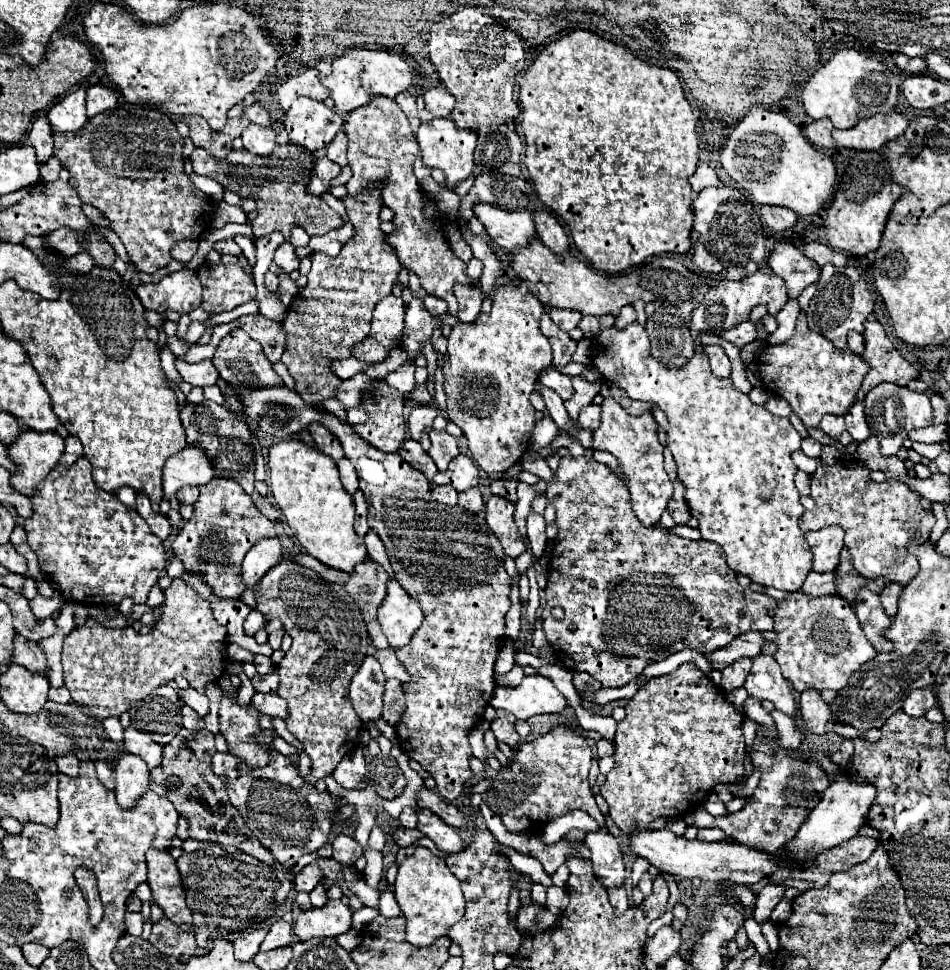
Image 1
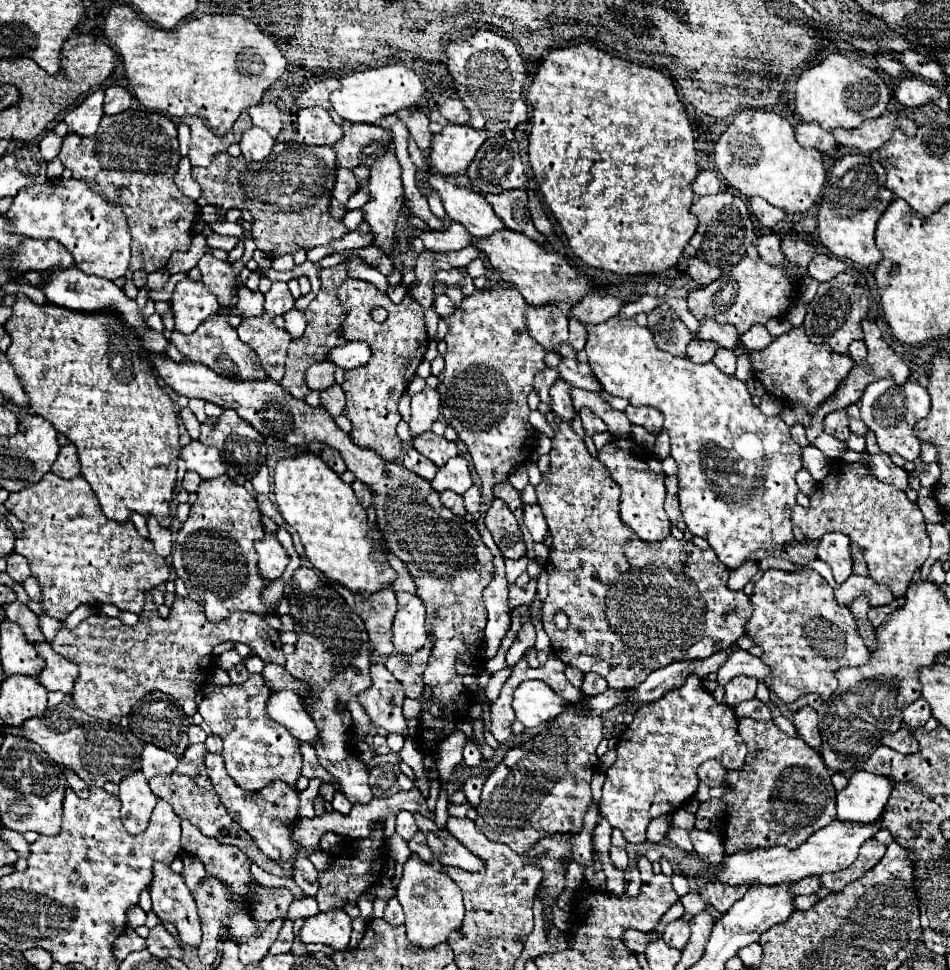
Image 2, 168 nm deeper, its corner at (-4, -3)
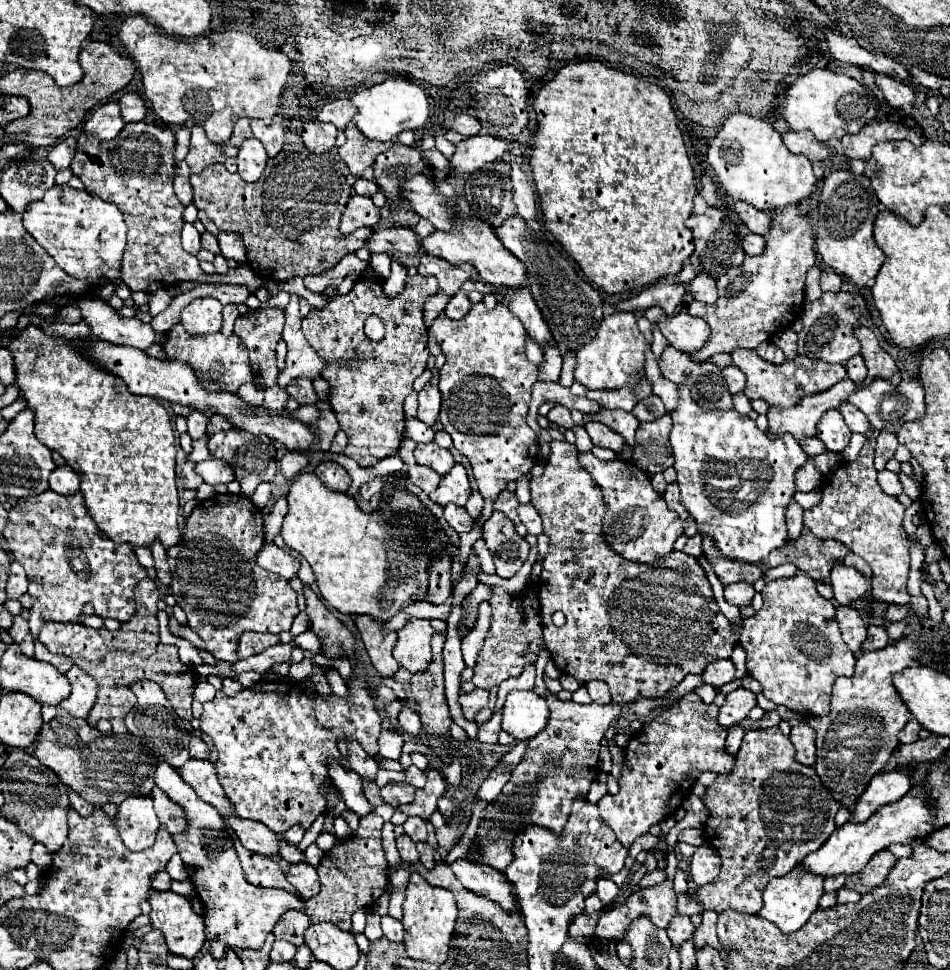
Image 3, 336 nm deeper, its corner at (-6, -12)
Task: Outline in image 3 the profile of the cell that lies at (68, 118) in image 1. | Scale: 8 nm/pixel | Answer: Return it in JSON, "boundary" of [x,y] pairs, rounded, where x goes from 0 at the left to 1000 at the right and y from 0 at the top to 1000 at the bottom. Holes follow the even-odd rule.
{"boundary":[[[114,103],[112,107],[103,109],[97,120],[88,126],[86,136],[93,140],[101,140],[103,144],[118,144],[131,132],[124,107]]]}

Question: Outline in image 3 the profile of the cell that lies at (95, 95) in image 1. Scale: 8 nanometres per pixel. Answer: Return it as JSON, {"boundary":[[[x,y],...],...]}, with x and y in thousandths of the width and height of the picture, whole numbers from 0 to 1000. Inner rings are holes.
{"boundary":[[[128,97],[124,107],[126,107],[126,115],[128,115],[128,124],[131,126],[152,124],[154,107],[152,107],[152,103],[145,97]]]}

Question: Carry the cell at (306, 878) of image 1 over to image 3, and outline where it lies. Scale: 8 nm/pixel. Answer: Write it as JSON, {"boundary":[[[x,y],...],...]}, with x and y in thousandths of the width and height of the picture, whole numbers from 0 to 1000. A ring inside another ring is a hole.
{"boundary":[[[307,891],[303,893],[301,899],[301,907],[314,918],[314,922],[318,926],[331,926],[337,920],[337,909],[335,909],[335,901],[333,895],[326,891]]]}

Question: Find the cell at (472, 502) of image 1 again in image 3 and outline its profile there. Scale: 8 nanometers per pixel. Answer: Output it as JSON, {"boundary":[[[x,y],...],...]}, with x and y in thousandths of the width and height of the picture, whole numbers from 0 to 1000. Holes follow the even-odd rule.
{"boundary":[[[499,505],[497,507],[497,511],[493,513],[493,518],[491,518],[491,526],[493,526],[493,530],[497,532],[497,534],[503,534],[505,532],[505,528],[507,528],[507,522],[509,522],[509,515],[507,515],[507,509],[503,509],[503,505]]]}

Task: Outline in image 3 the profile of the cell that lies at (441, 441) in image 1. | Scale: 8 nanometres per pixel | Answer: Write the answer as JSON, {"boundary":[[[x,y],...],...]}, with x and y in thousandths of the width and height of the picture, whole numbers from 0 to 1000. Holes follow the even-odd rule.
{"boundary":[[[459,456],[440,458],[438,464],[436,464],[436,472],[438,472],[440,478],[455,482],[455,485],[461,487],[463,491],[467,491],[469,487],[474,487],[476,480],[480,478],[476,466],[469,464],[469,462],[463,462]]]}

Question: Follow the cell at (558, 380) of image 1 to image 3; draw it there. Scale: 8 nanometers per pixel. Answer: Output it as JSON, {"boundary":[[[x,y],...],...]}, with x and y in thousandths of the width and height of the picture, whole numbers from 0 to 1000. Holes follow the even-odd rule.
{"boundary":[[[585,416],[577,429],[575,429],[579,435],[585,435],[589,441],[604,441],[604,435],[602,435],[602,429],[600,429],[600,423],[596,419],[589,419]]]}

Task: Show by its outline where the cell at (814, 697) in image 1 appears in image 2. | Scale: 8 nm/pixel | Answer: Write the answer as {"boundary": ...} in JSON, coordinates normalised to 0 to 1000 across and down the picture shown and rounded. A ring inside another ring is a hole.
{"boundary":[[[846,729],[846,731],[836,735],[834,745],[838,749],[838,756],[848,764],[848,768],[861,774],[861,770],[863,770],[863,754],[861,754],[861,737],[859,737],[859,733],[855,729]]]}

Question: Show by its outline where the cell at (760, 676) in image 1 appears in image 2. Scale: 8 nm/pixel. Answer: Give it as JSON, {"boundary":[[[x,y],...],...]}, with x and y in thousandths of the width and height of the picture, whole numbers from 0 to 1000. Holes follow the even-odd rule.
{"boundary":[[[773,669],[762,681],[762,686],[756,690],[756,704],[764,706],[775,696],[789,696],[796,700],[806,700],[808,694],[811,690],[798,677],[789,675],[787,671]]]}

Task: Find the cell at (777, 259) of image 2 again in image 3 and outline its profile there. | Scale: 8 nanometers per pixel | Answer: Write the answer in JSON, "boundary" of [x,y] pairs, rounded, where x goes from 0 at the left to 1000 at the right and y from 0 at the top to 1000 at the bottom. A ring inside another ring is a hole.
{"boundary":[[[789,239],[789,241],[785,241],[785,245],[781,249],[781,256],[787,264],[800,264],[806,256],[806,247],[804,247],[804,243]]]}

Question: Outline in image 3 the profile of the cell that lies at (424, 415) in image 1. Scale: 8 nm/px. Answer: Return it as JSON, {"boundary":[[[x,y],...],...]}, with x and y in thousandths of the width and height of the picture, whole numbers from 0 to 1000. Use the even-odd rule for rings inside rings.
{"boundary":[[[448,396],[440,404],[440,429],[438,431],[455,439],[461,433],[461,425],[463,425],[463,404],[459,398]]]}

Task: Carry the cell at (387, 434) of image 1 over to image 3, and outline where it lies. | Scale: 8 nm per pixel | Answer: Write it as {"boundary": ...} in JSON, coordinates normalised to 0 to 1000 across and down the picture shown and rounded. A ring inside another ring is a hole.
{"boundary":[[[381,282],[377,291],[373,293],[371,301],[364,305],[352,305],[345,309],[341,318],[328,320],[320,330],[318,330],[318,340],[324,351],[324,355],[341,369],[345,371],[345,377],[339,381],[339,390],[347,394],[347,419],[356,431],[358,441],[366,447],[366,460],[362,468],[366,472],[373,472],[381,482],[394,480],[400,474],[415,470],[419,466],[419,460],[425,452],[425,410],[434,404],[436,392],[448,381],[451,373],[451,340],[444,330],[446,322],[446,311],[453,303],[461,301],[461,289],[457,285],[442,285],[438,282],[436,287],[427,289],[427,299],[421,301],[417,307],[411,307],[402,299],[402,287]],[[387,326],[400,326],[406,336],[406,346],[400,353],[389,351],[383,344],[383,332]],[[360,369],[379,369],[381,375],[371,381],[368,377],[358,377],[356,373]]]}

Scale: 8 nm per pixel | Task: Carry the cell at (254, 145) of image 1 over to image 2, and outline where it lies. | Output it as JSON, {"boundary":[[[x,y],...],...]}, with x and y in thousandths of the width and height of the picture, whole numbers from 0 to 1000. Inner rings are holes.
{"boundary":[[[265,131],[261,135],[257,135],[255,145],[253,145],[253,154],[255,154],[255,162],[259,166],[276,166],[284,160],[288,152],[288,143],[284,141],[282,135],[274,133],[274,131]]]}

